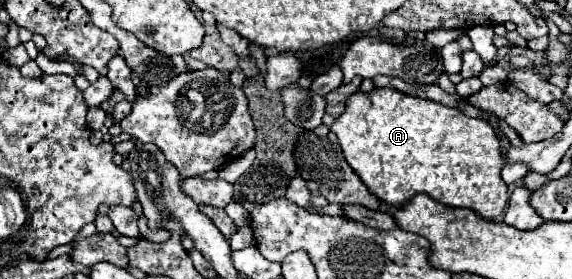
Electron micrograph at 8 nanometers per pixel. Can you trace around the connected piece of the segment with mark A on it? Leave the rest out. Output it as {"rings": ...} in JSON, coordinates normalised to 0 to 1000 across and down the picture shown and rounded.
{"rings":[[[654,315],[647,330],[622,330],[619,344],[612,344],[605,358],[605,394],[601,409],[584,430],[584,444],[577,452],[577,473],[584,473],[594,502],[594,530],[601,545],[601,566],[605,581],[615,595],[615,609],[633,638],[633,652],[640,659],[640,674],[664,717],[664,724],[675,724],[678,738],[706,738],[724,695],[748,695],[752,710],[759,710],[762,724],[773,724],[776,738],[794,738],[794,746],[822,746],[829,753],[832,767],[839,767],[843,781],[850,789],[864,789],[871,781],[874,767],[881,767],[885,753],[885,724],[888,724],[888,667],[885,652],[878,645],[874,631],[874,609],[881,595],[878,581],[878,538],[874,538],[874,502],[871,502],[871,480],[867,466],[843,423],[818,423],[811,416],[804,394],[797,387],[783,387],[776,373],[762,373],[755,358],[738,358],[738,351],[727,351],[727,344],[713,344],[713,337],[703,337],[689,315]]]}

